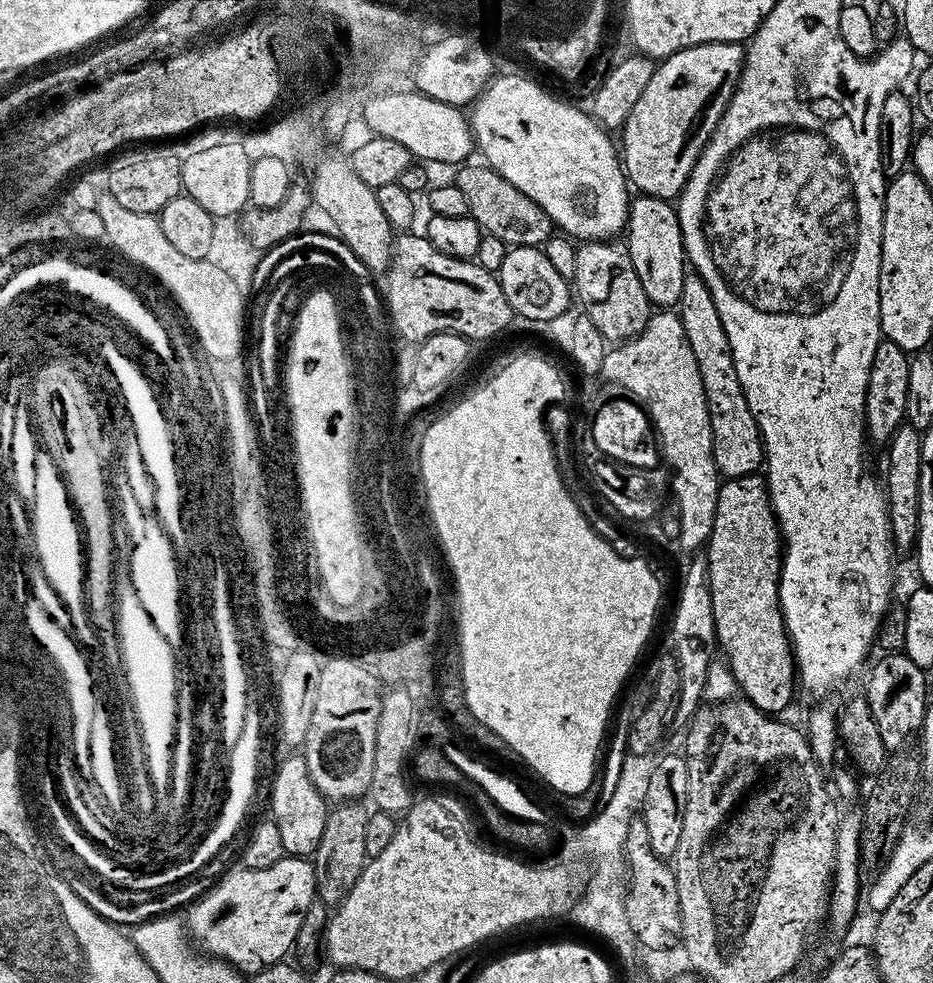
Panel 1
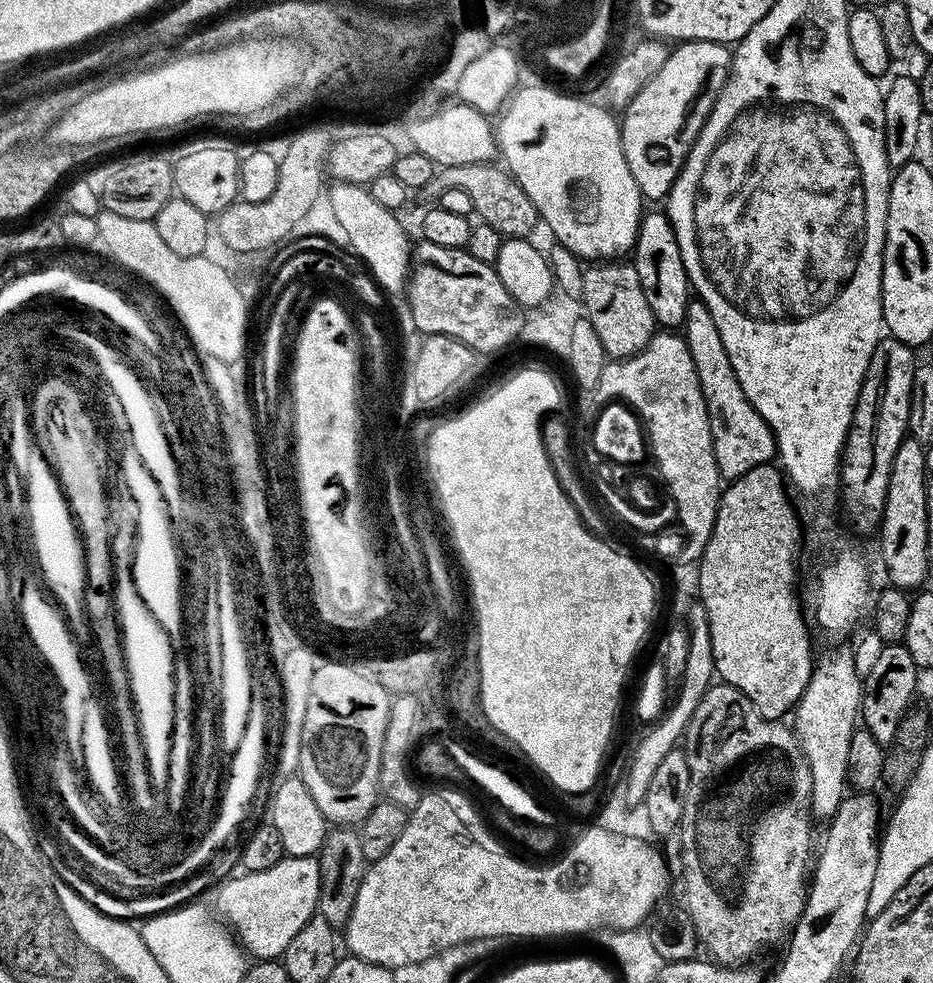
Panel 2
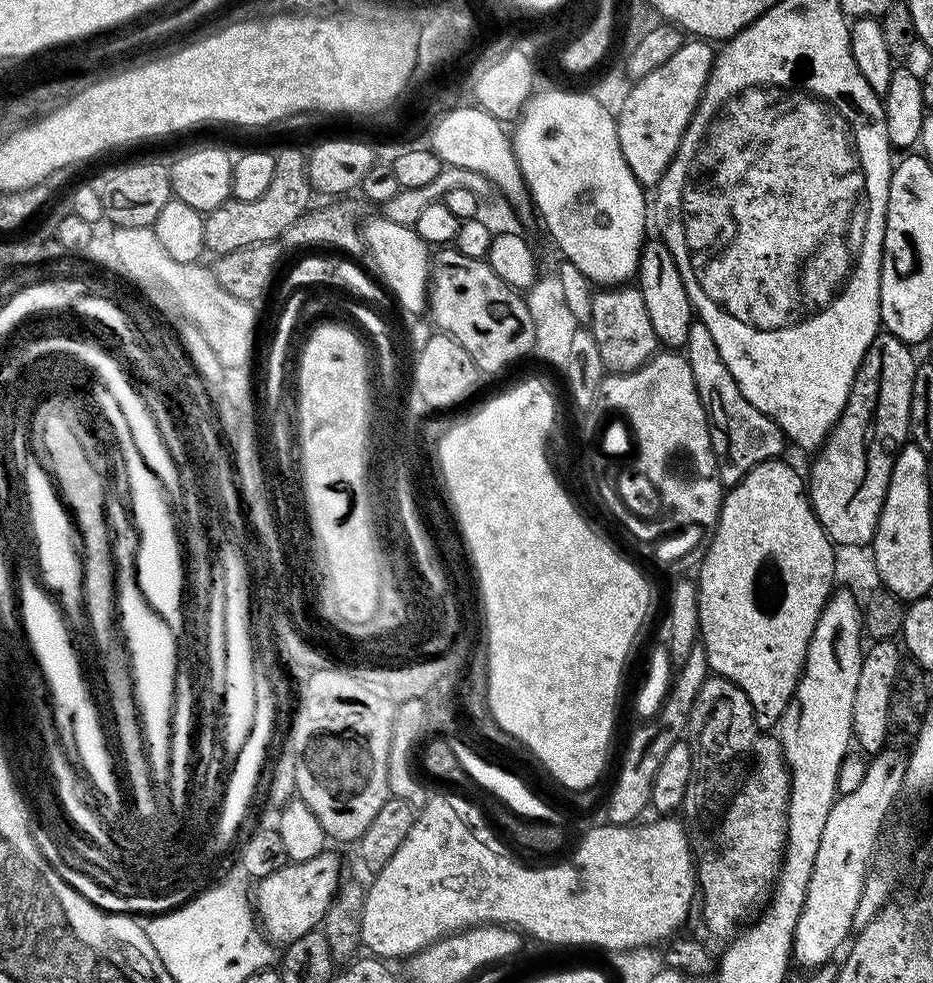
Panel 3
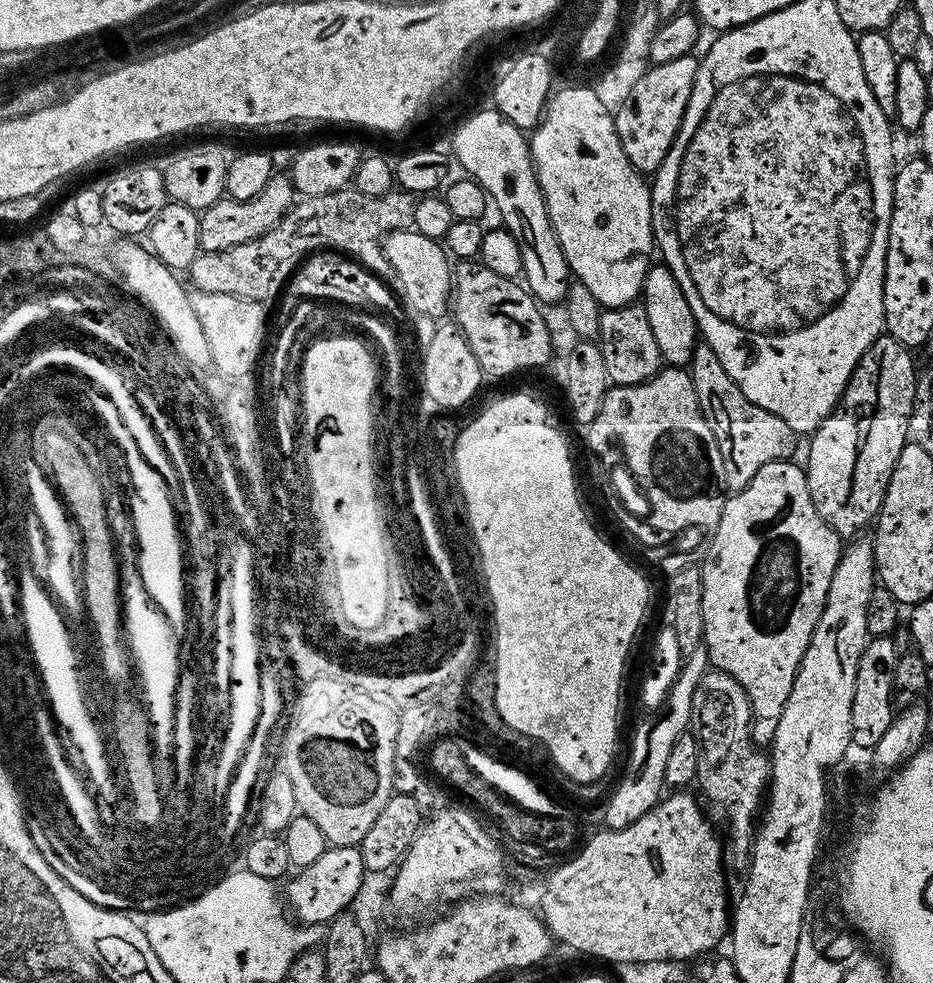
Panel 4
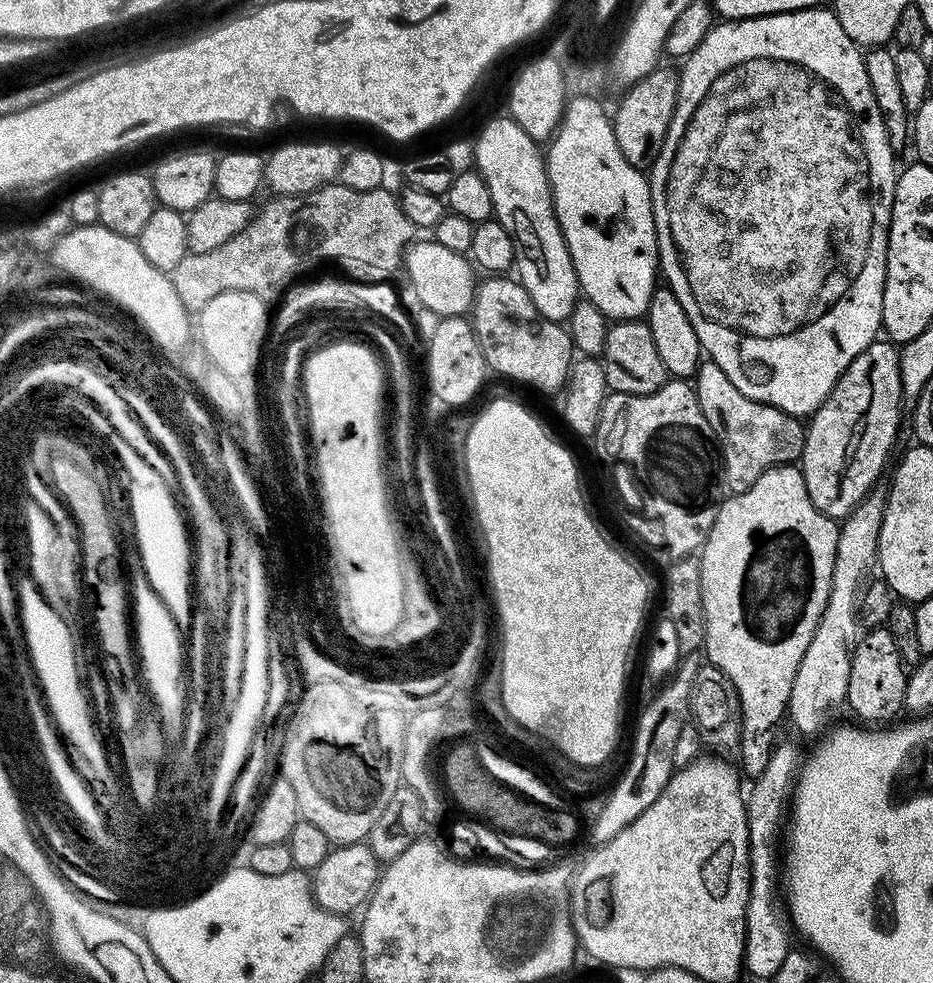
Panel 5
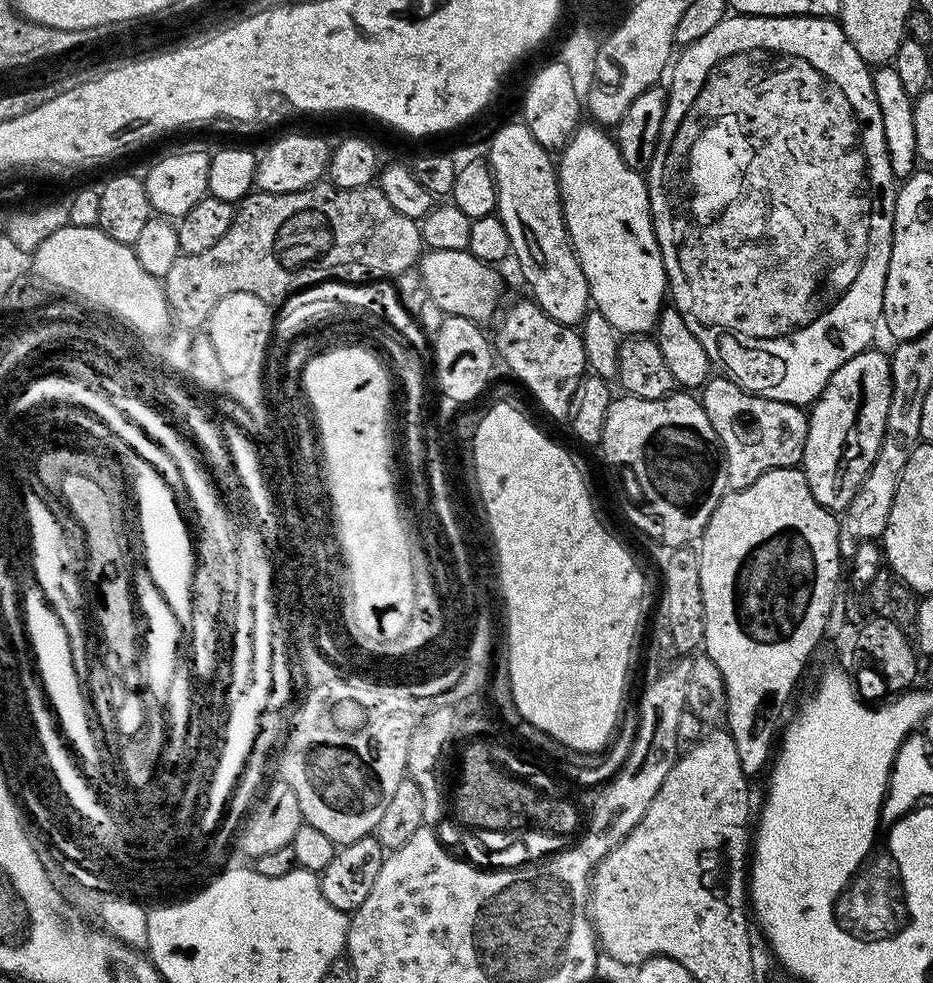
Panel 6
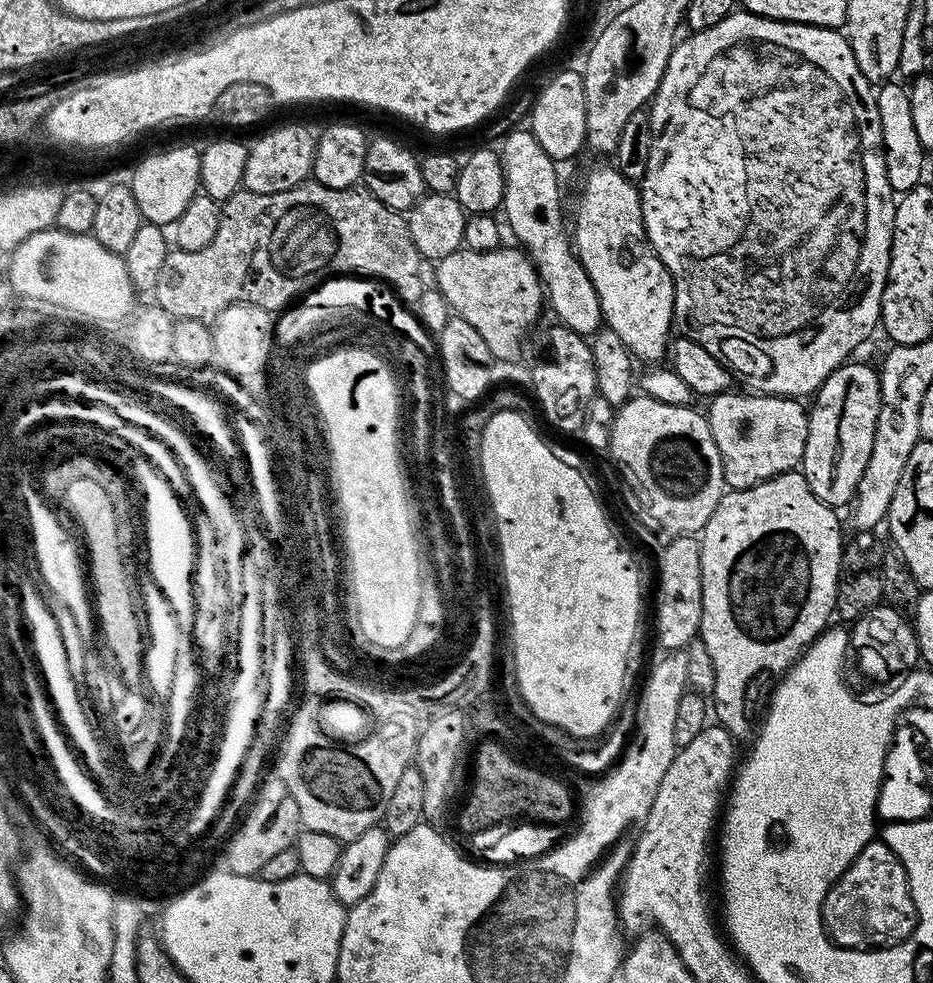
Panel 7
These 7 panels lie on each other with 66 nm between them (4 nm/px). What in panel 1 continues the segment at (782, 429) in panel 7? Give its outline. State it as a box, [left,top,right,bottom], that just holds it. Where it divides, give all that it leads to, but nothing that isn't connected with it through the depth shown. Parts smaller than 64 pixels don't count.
[678,274,764,477]

